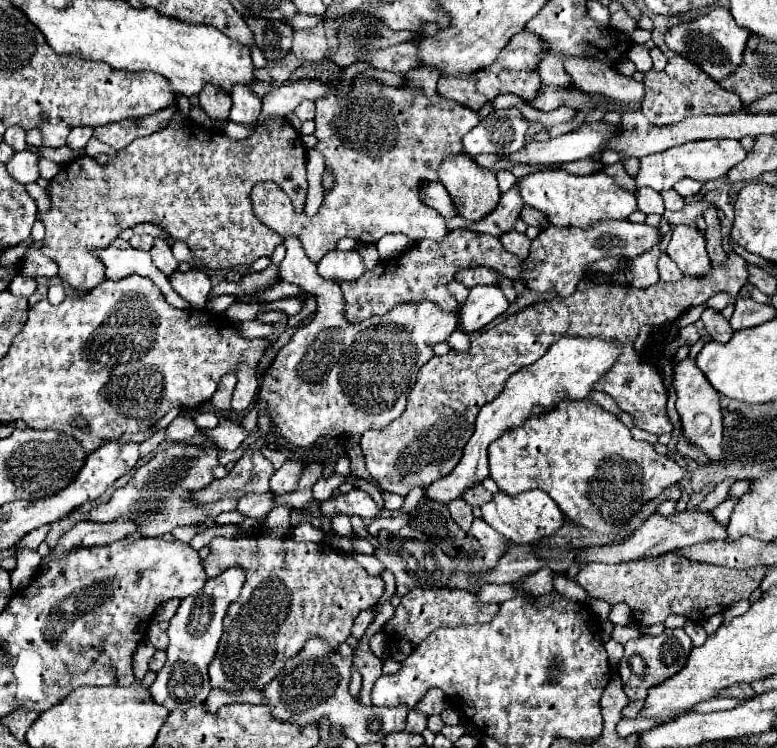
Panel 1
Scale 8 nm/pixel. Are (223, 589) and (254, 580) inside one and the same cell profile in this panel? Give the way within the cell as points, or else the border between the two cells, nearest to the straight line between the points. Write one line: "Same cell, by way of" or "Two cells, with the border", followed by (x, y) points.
Two cells, with the border (208, 578), (217, 578), (231, 567), (240, 567), (245, 572), (245, 582), (243, 583), (240, 595), (227, 609), (217, 654), (209, 668)

